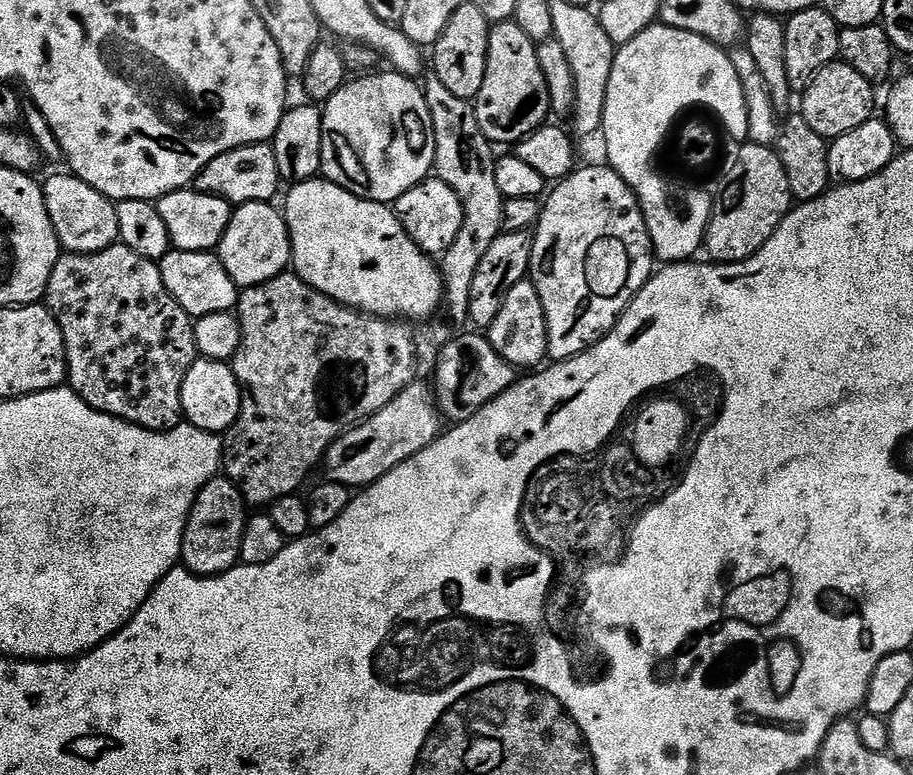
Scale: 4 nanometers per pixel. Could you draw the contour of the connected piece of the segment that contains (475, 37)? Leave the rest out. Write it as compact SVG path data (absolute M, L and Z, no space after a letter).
M465 2L458 6L458 10L454 10L450 22L446 22L442 34L431 49L430 64L436 67L435 79L440 80L442 86L450 90L450 94L458 94L458 98L469 102L475 101L478 90L482 90L482 78L486 78L489 27L486 14L482 14L478 6Z

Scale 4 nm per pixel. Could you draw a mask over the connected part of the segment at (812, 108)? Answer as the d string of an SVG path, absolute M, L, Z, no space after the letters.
M833 62L818 70L818 74L808 83L802 93L804 101L801 102L799 111L806 122L810 122L814 134L831 142L836 137L862 126L862 122L873 119L872 92L874 86L866 78L862 78L858 70L843 62Z

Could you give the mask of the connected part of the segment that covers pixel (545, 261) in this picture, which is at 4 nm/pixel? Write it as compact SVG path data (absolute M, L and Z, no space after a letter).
M580 166L553 188L556 189L553 192L551 189L543 201L540 221L536 223L531 237L532 257L528 276L538 290L538 298L542 298L542 310L546 314L548 360L559 362L593 348L615 328L630 301L652 279L654 253L640 201L632 193L631 186L613 168Z

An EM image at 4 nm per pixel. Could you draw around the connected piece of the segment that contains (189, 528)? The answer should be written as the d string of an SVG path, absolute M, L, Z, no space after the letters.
M227 478L211 480L200 488L184 527L180 551L183 567L193 576L211 578L237 567L246 523L244 508L246 504L239 490Z

